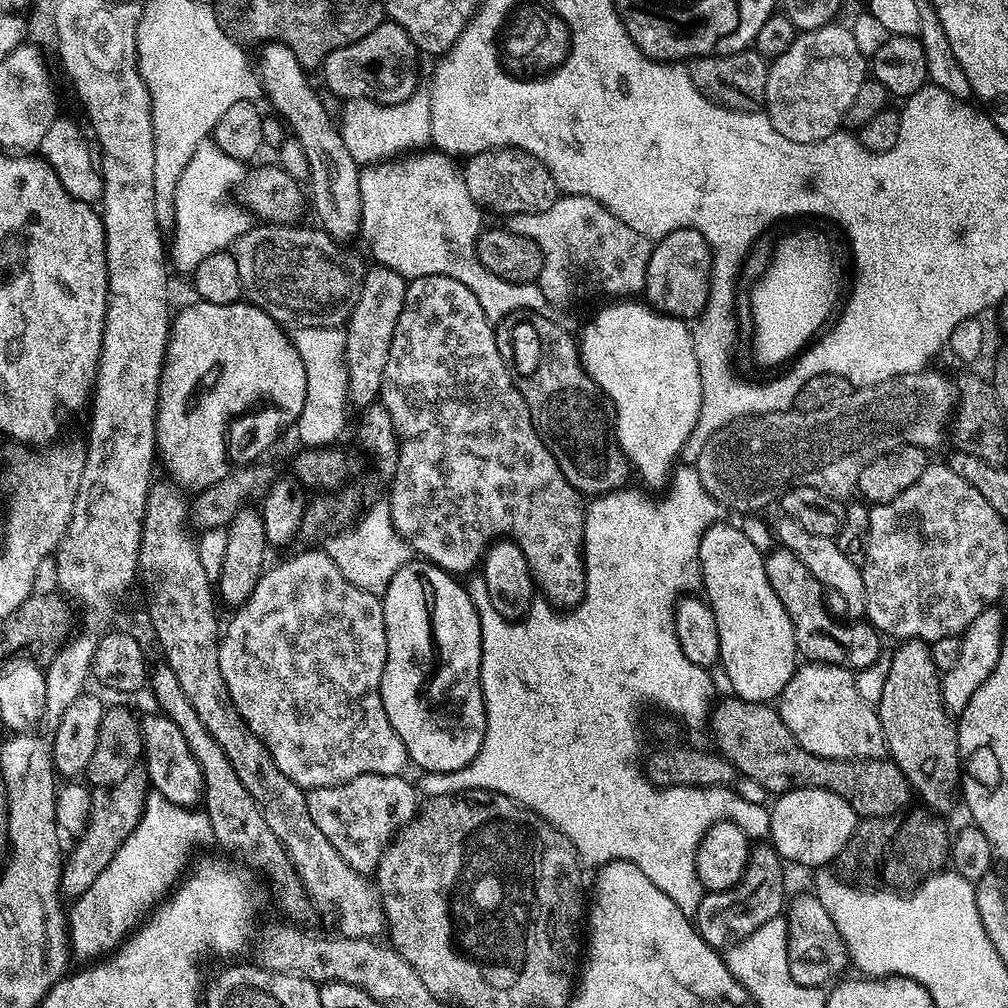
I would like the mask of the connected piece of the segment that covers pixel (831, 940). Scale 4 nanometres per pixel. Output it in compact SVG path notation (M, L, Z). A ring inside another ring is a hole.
M815 894L791 897L786 908L788 922L788 961L790 962L790 978L798 982L798 986L827 985L831 976L839 977L844 967L849 967L848 948L844 944L842 934L838 934L838 926L834 926L834 918L822 906Z

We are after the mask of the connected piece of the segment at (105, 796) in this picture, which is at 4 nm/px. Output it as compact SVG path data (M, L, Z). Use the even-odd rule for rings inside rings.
M100 786L91 793L91 817L79 837L80 845L77 846L76 853L72 857L68 856L63 865L60 891L65 897L75 898L86 894L86 890L90 890L90 886L94 886L98 874L102 874L102 870L106 870L106 866L119 850L120 843L128 836L134 824L132 811L136 808L136 802L128 796L126 789L127 787L124 786Z

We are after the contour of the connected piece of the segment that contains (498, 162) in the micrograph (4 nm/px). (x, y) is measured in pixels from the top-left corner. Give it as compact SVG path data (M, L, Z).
M507 146L490 152L477 152L463 165L464 181L470 198L481 209L497 208L500 212L524 214L545 212L561 195L560 186L543 160L520 148Z

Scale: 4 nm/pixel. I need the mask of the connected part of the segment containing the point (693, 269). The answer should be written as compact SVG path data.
M679 228L655 241L644 283L649 305L655 306L661 313L688 322L695 321L708 304L708 286L711 282L712 249L698 230Z

